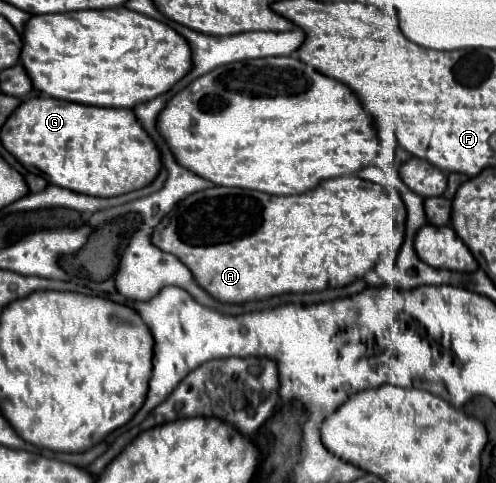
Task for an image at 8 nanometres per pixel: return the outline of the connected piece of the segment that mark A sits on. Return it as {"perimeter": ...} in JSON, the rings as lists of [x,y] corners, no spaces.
{"perimeter":[[[348,176],[348,178],[326,180],[318,188],[314,188],[314,190],[310,190],[306,194],[298,194],[298,196],[272,196],[272,194],[258,192],[258,190],[242,190],[242,188],[226,188],[226,186],[214,186],[214,188],[208,188],[208,190],[196,192],[196,194],[184,198],[170,212],[170,216],[166,216],[160,222],[160,226],[156,226],[152,242],[160,250],[178,256],[190,268],[190,272],[194,274],[196,282],[206,292],[210,292],[216,300],[228,302],[228,304],[242,304],[242,302],[262,300],[262,298],[288,294],[288,292],[314,292],[314,290],[326,290],[326,288],[338,288],[338,286],[352,284],[352,282],[360,280],[368,270],[374,268],[374,264],[380,260],[382,252],[386,252],[394,244],[396,244],[396,250],[400,250],[400,246],[404,242],[404,236],[406,236],[406,206],[404,206],[400,194],[398,192],[388,192],[380,184],[362,180],[358,176]]]}

